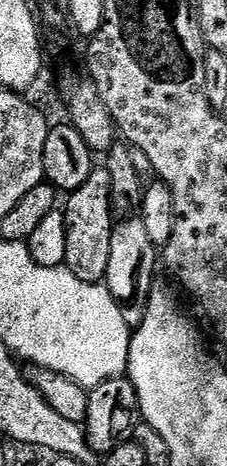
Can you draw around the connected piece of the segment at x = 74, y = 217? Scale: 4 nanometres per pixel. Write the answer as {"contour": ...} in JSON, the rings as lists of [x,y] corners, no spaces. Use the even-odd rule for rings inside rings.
{"contour":[[[95,166],[88,181],[84,181],[80,189],[69,192],[67,199],[70,200],[64,206],[64,214],[68,225],[68,253],[64,265],[73,275],[80,277],[80,281],[102,283],[108,273],[108,257],[112,254],[112,233],[116,222],[110,201],[110,178],[105,166]]]}

